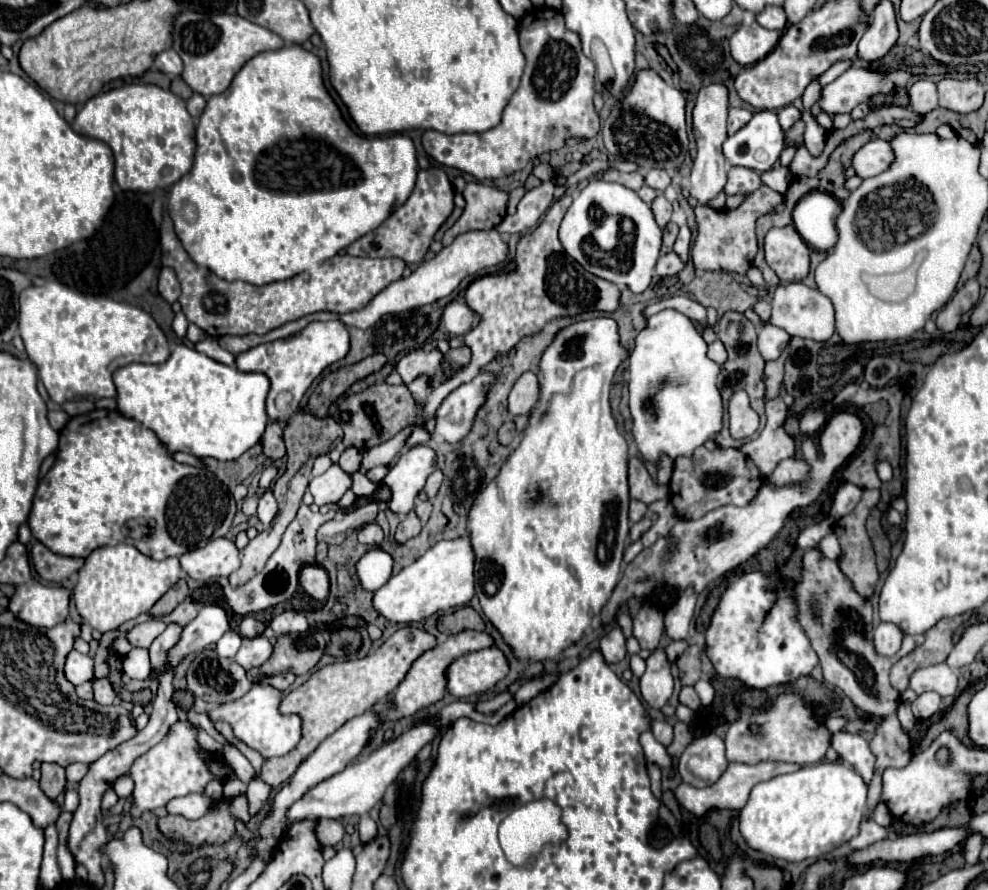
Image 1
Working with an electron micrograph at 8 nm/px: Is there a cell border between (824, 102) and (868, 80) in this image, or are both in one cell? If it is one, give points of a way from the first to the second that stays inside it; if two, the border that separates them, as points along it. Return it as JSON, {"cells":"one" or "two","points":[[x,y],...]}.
{"cells":"one","points":[[846,94]]}

